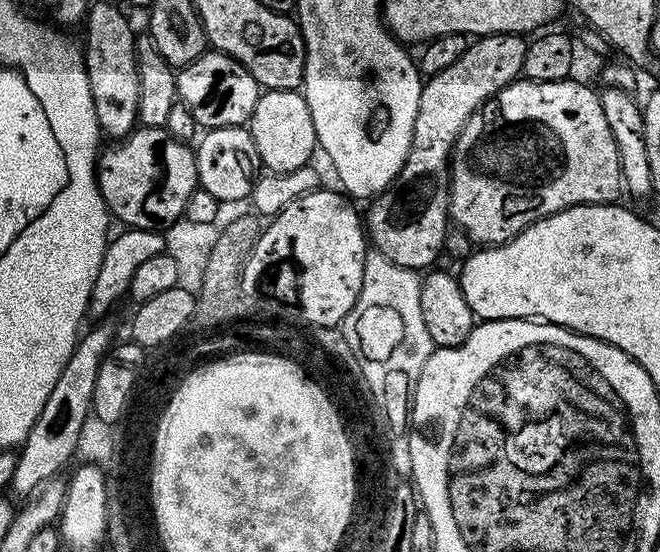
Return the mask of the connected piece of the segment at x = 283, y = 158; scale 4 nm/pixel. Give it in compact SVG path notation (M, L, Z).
M274 88L261 91L254 106L250 131L260 155L260 163L269 173L293 172L306 166L313 159L312 151L315 153L318 148L310 106L306 106L303 95L296 90L287 92Z

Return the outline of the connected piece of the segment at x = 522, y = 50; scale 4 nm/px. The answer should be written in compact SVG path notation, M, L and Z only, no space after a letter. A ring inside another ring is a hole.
M520 34L481 36L469 43L454 66L446 66L442 74L423 81L406 162L396 181L367 205L367 239L390 262L417 270L428 270L435 265L432 263L439 258L450 229L448 181L452 147L472 115L523 73L527 49L528 40Z

